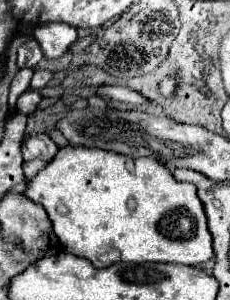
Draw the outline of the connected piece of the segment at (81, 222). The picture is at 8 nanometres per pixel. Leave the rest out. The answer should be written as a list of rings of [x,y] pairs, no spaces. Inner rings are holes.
[[[61,146],[59,152],[53,156],[53,160],[43,168],[39,170],[37,176],[33,176],[31,180],[27,180],[27,188],[23,192],[29,200],[33,202],[39,202],[45,210],[47,210],[47,216],[51,218],[51,224],[53,224],[53,232],[55,236],[59,238],[61,246],[65,250],[71,250],[73,254],[77,256],[83,256],[87,260],[91,260],[95,266],[97,266],[97,256],[109,248],[117,248],[121,252],[121,260],[123,262],[175,262],[175,264],[189,264],[189,266],[197,266],[197,264],[203,264],[207,262],[211,256],[213,256],[213,246],[211,246],[211,234],[207,230],[207,218],[205,218],[205,210],[201,206],[201,200],[197,198],[197,190],[193,184],[189,182],[179,182],[175,180],[175,176],[161,164],[157,162],[155,158],[131,158],[131,156],[125,156],[125,154],[117,154],[117,152],[107,152],[107,150],[101,150],[101,148],[87,148],[87,146]]]

